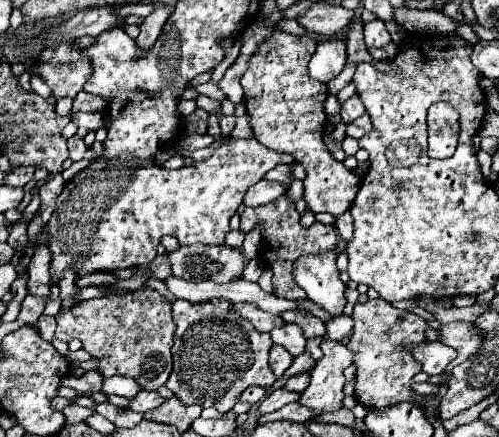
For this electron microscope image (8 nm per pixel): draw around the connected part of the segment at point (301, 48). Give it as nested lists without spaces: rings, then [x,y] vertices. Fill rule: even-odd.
[[[275,29],[271,37],[257,47],[241,77],[245,93],[243,103],[257,141],[269,149],[291,153],[295,161],[307,169],[307,177],[303,181],[303,199],[307,207],[313,213],[331,213],[339,217],[351,207],[361,187],[361,177],[349,171],[343,163],[335,161],[323,143],[323,131],[327,125],[323,103],[329,93],[325,83],[311,79],[307,73],[307,61],[315,53],[317,43],[317,37],[309,33],[297,37]]]

